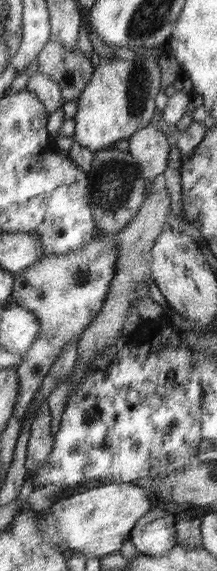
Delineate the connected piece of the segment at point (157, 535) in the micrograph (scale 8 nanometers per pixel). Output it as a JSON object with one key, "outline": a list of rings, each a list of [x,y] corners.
{"outline":[[[153,509],[140,519],[130,538],[140,554],[161,555],[178,545],[176,515]]]}

